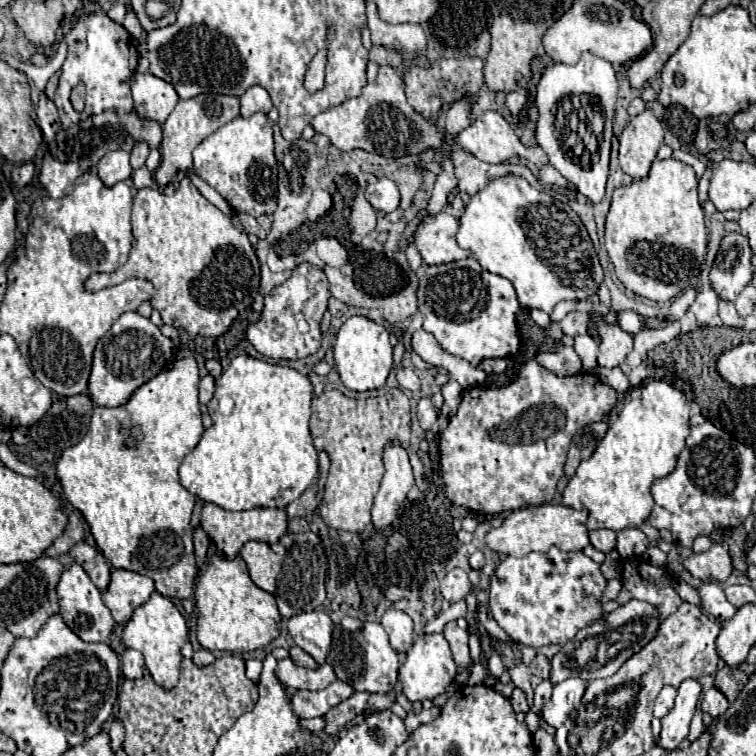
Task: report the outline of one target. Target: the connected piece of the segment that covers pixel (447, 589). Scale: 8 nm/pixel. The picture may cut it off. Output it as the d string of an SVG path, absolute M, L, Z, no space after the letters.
M458 567L452 569L440 583L440 591L442 591L444 599L450 603L462 601L470 593L470 589L472 589L472 583L468 579L468 573Z

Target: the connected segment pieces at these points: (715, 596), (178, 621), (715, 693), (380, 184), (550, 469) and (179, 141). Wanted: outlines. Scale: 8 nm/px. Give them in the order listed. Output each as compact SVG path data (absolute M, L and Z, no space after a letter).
M700 583L696 587L700 599L702 599L702 611L720 619L720 621L726 621L730 619L734 613L736 613L736 607L728 603L726 595L724 595L724 589L720 583Z
M154 591L150 595L150 599L146 603L142 603L132 619L126 623L124 627L124 635L122 641L126 647L136 649L144 655L146 659L146 667L150 671L150 675L154 677L154 681L164 687L164 689L172 689L178 683L178 675L180 675L180 647L184 645L184 641L188 639L188 627L184 617L180 615L180 611L176 609L176 605L172 603L172 599L162 597L158 591Z
M710 687L708 691L702 693L702 699L700 699L700 707L704 713L710 713L712 717L718 717L720 713L724 713L728 709L728 699L724 697L724 693L720 693L720 689Z
M382 177L376 183L368 183L366 187L366 201L376 209L376 211L384 211L390 213L398 207L400 203L400 193L396 189L396 183Z
M536 359L526 363L516 381L504 387L472 387L462 395L456 415L440 433L440 471L446 487L446 497L452 505L466 507L480 515L498 515L528 505L550 503L556 493L556 483L564 475L566 451L572 435L594 421L602 421L616 405L616 391L602 383L594 373L578 373L570 377L554 375Z
M198 95L198 97L186 99L186 101L180 99L176 109L170 113L166 123L162 125L162 131L164 131L162 145L160 145L162 161L160 161L160 167L154 173L156 183L160 187L166 187L178 171L192 169L192 151L194 151L194 147L198 143L202 143L202 139L212 135L216 129L220 129L222 125L226 125L234 117L238 117L240 115L238 109L240 109L238 97L228 97L228 95Z

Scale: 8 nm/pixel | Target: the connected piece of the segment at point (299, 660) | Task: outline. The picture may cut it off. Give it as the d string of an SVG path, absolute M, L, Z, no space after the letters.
M292 647L292 649L290 649L290 659L292 659L296 665L308 667L308 669L318 669L318 663L316 663L308 653L304 653L300 647Z

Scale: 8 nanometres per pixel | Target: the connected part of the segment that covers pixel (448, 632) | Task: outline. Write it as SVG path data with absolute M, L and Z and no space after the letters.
M456 621L446 623L444 627L444 637L450 643L450 651L454 655L454 661L458 665L458 673L470 663L470 653L468 653L468 633L458 627Z

